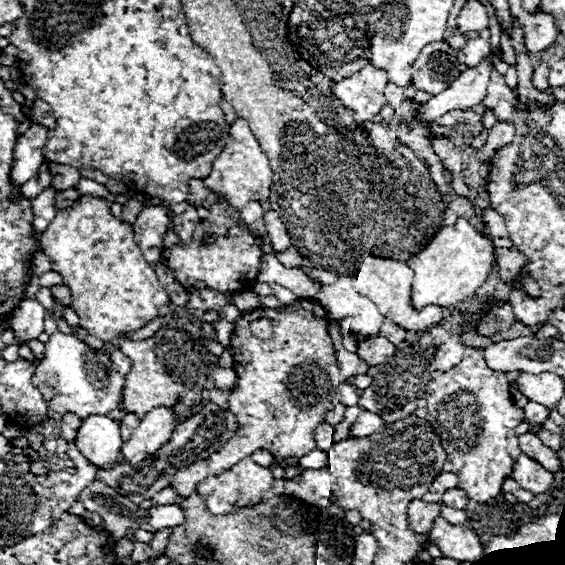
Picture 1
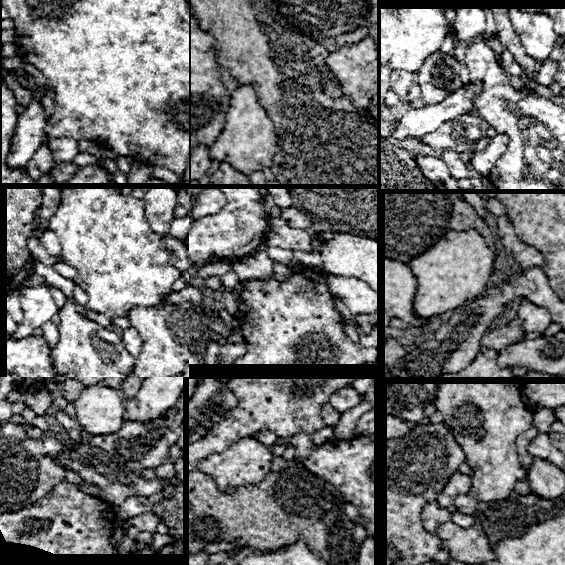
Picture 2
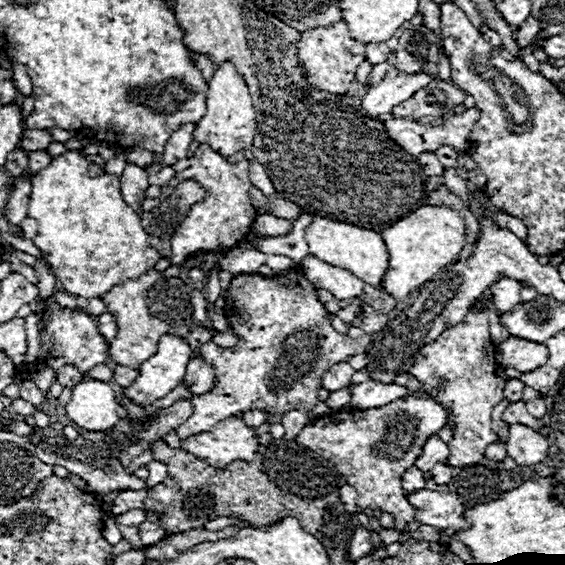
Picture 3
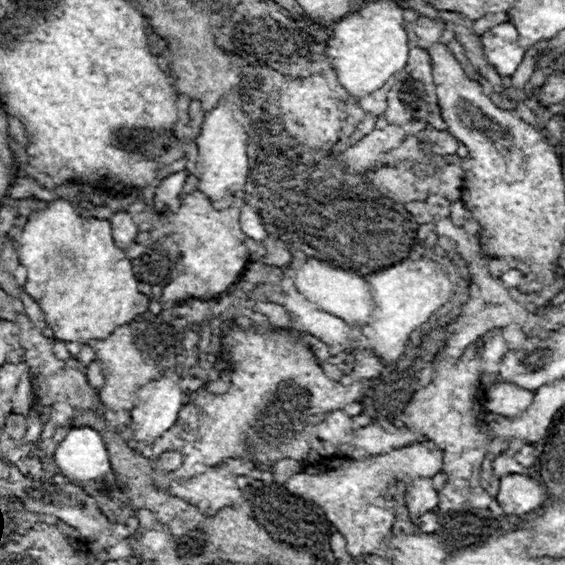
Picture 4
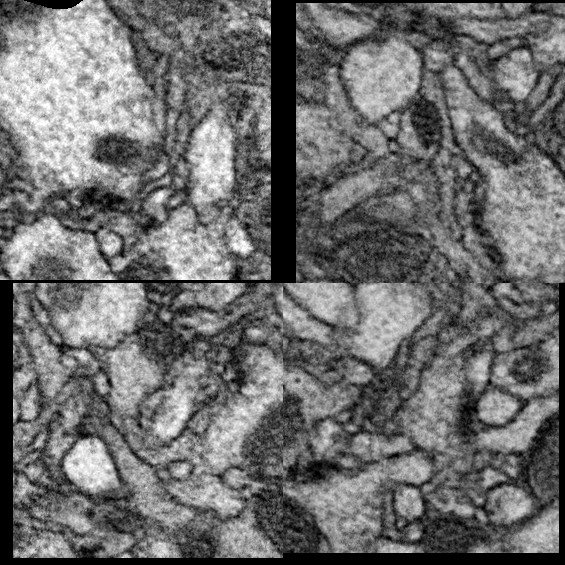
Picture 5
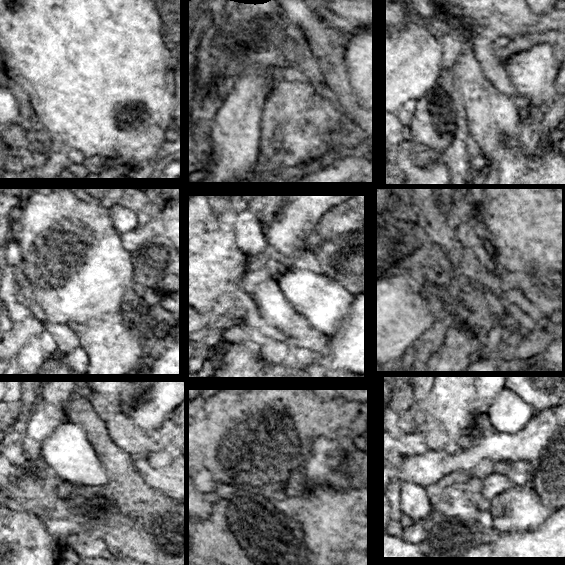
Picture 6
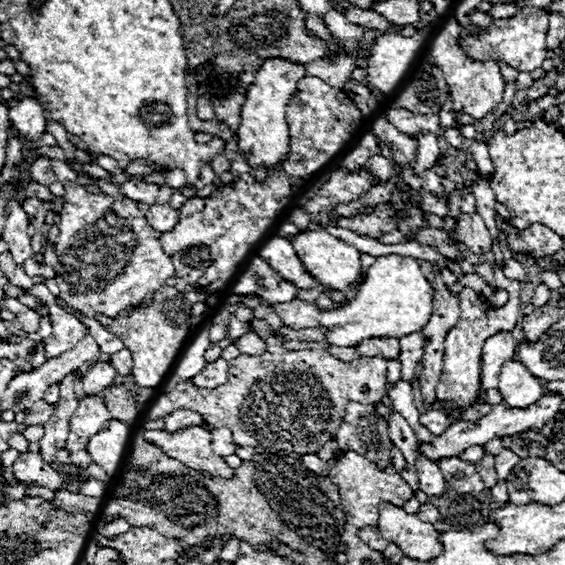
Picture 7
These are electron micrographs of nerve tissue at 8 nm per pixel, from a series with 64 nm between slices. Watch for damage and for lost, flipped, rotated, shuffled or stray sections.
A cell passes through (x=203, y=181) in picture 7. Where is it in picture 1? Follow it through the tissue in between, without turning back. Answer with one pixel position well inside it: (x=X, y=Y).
(x=199, y=194)

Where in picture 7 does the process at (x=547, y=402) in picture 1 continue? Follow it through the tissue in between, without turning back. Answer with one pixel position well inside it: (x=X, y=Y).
(x=519, y=388)

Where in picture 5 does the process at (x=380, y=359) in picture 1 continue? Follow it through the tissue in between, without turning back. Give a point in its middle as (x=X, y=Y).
(x=357, y=373)

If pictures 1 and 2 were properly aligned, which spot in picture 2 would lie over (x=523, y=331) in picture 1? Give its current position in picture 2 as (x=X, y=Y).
(x=532, y=332)

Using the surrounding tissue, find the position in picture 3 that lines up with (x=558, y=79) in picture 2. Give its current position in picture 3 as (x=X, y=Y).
(x=534, y=44)

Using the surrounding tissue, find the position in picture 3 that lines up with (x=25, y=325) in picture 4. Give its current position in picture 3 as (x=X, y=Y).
(x=34, y=278)

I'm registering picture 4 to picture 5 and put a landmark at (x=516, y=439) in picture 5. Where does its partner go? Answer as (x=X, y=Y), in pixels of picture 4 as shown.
(x=528, y=429)

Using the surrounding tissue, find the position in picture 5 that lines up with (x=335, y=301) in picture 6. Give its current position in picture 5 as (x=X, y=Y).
(x=334, y=290)

